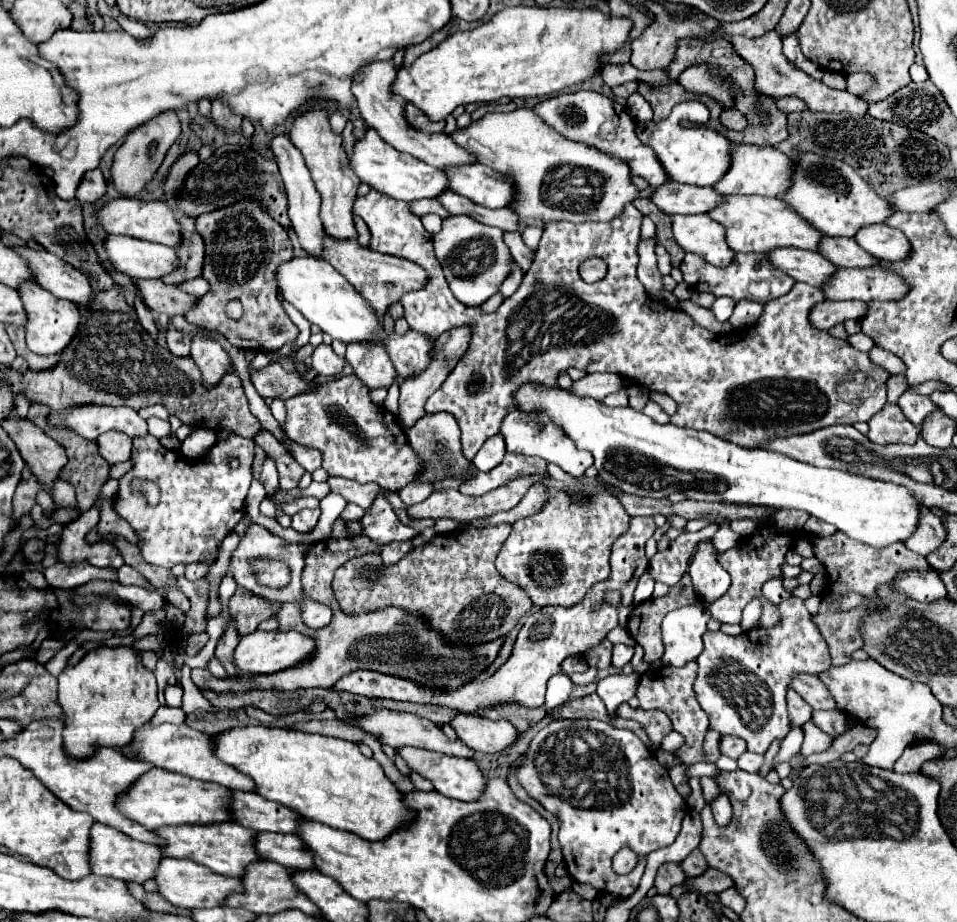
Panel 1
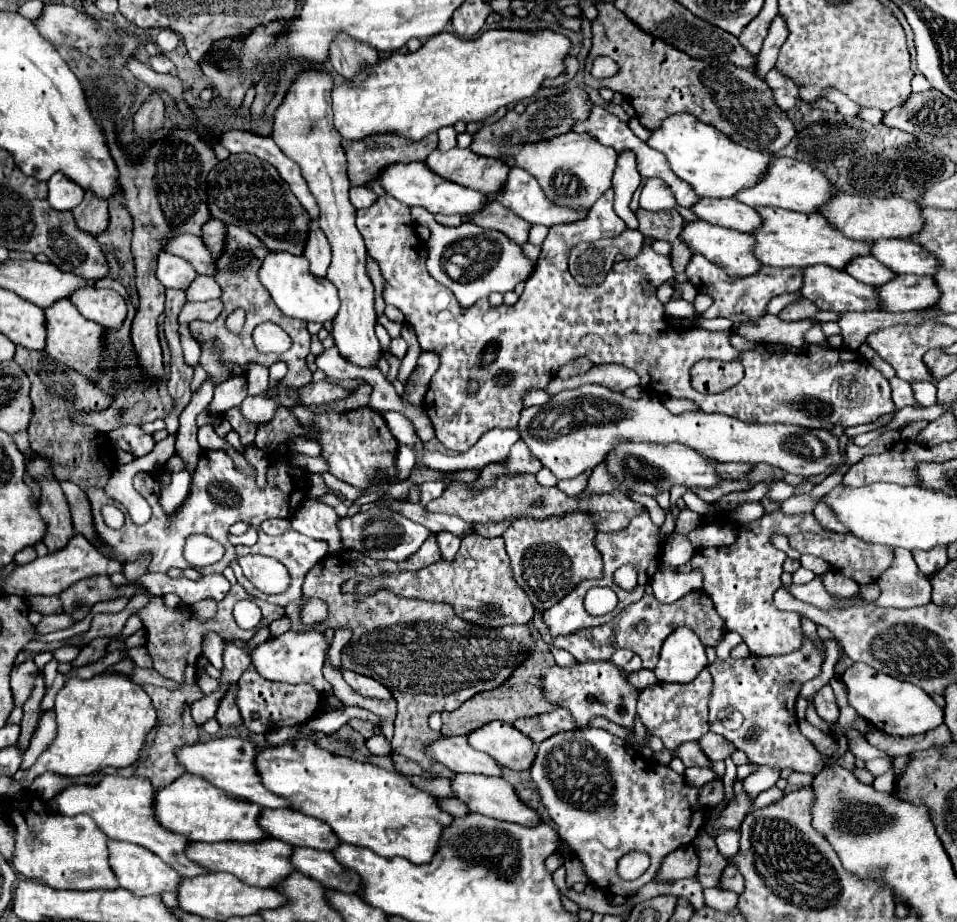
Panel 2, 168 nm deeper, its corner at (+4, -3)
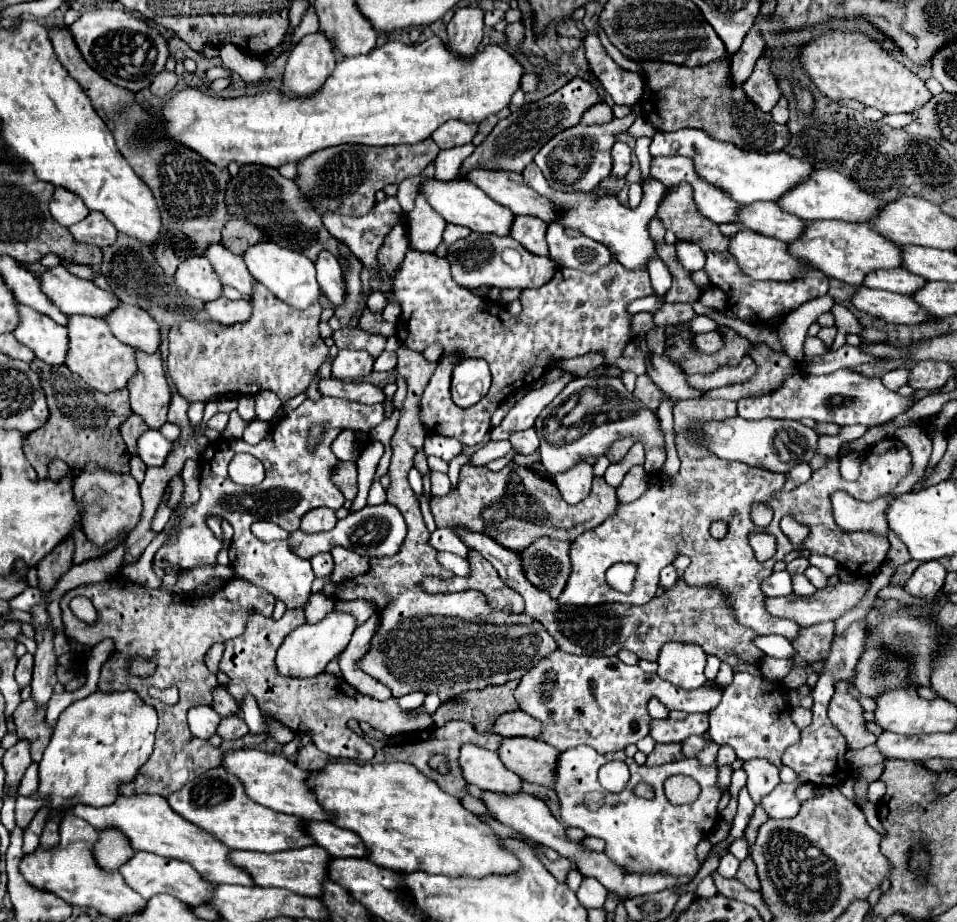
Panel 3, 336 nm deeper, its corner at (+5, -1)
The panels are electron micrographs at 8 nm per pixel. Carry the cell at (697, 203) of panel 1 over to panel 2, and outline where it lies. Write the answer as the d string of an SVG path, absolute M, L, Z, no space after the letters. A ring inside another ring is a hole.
M701 198L691 210L709 224L733 228L745 234L753 234L763 226L759 212L743 202L737 202L735 198Z

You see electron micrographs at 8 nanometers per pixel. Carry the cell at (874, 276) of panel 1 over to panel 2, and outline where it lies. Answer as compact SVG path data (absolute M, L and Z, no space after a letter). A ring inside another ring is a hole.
M899 276L891 286L877 288L883 294L883 302L887 302L889 312L909 312L909 310L929 310L933 308L941 292L937 288L935 278L931 276Z

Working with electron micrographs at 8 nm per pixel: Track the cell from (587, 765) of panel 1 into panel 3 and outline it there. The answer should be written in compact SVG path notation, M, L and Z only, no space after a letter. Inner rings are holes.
M578 746L560 752L554 770L554 792L560 802L564 824L582 828L586 836L606 840L606 856L614 864L620 864L622 870L634 874L666 872L668 876L696 876L700 864L696 860L694 848L720 818L716 810L720 800L720 792L716 790L716 766L702 768L696 758L684 758L678 762L646 768L638 766L634 758L628 758L624 752L600 754L590 746ZM610 760L622 760L630 768L630 782L622 792L608 792L598 782L598 768ZM674 774L690 776L702 786L700 796L692 804L674 806L664 796L664 782ZM640 782L652 786L652 800L634 794L634 788Z

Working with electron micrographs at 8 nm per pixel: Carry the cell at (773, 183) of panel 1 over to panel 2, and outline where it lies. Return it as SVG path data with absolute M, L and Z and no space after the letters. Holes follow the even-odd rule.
M773 158L763 182L753 186L751 190L743 190L743 194L737 194L735 198L747 206L779 206L809 214L821 210L829 202L829 198L833 198L835 192L837 190L833 188L831 180L821 170L811 168L809 164L793 158Z

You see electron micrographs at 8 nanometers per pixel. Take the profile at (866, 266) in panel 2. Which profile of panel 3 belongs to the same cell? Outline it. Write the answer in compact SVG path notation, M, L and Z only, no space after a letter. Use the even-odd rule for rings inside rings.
M890 268L890 270L880 270L880 272L870 272L866 276L864 284L868 288L880 288L880 290L890 290L898 294L912 294L916 292L926 280L922 280L916 274L910 274L906 268Z

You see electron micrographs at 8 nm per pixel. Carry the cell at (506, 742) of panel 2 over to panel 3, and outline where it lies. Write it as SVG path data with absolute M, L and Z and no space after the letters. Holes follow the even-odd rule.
M526 736L510 740L504 738L498 748L498 756L502 764L522 776L522 780L548 788L554 786L554 766L558 758L558 750L554 746Z

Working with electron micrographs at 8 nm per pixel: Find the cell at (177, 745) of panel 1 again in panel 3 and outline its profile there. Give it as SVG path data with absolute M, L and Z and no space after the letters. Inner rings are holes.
M228 750L222 754L222 766L226 766L226 772L232 772L232 776L242 780L246 794L254 802L282 814L294 814L304 820L326 820L326 812L318 806L312 790L306 786L308 774L294 762L288 764L286 756L268 754L262 750Z

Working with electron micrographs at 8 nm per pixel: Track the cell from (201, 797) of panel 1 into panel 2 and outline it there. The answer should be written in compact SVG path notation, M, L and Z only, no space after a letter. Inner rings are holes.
M183 774L171 786L157 790L155 814L159 822L173 832L187 834L193 842L261 842L269 834L259 826L263 808L243 798L227 794L197 774Z

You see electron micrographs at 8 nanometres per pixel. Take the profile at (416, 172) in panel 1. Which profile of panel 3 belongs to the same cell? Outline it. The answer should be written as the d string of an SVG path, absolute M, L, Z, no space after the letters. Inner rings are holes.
M424 178L422 184L418 186L418 192L450 224L462 224L462 226L468 226L470 230L476 230L482 234L490 232L490 234L506 236L510 232L514 214L506 206L494 202L490 196L486 196L482 190L478 190L474 184L470 184L466 180L454 178L454 180L444 182L444 180L436 180L436 178Z

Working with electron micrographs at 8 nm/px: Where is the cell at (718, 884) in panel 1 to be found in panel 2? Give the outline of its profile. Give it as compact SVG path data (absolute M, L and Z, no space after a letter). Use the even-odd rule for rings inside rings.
M729 864L723 872L723 878L721 878L721 888L723 890L731 890L735 894L741 894L743 888L745 888L745 882L743 882L743 876L739 874L737 866L735 864Z

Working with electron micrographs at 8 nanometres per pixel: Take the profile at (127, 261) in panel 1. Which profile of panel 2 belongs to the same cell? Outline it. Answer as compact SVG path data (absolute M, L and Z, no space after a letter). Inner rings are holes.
M167 252L159 254L159 260L157 260L157 278L159 278L159 282L163 286L187 290L189 284L197 276L199 274L195 272L195 268L187 260L183 260L183 258L175 256L175 254L167 254Z

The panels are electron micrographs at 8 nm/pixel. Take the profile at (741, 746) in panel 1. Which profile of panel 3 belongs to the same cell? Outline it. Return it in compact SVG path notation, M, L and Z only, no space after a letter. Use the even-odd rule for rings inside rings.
M690 736L682 742L682 752L684 752L684 756L694 758L702 748L706 748L706 744L708 744L708 740L704 736Z

